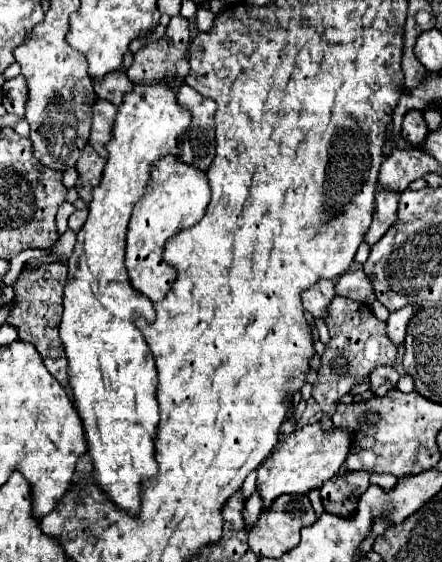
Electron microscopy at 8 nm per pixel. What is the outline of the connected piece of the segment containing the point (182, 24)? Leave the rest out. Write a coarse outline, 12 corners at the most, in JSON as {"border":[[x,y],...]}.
{"border":[[188,20],[134,54],[128,78],[178,90],[190,70]]}

